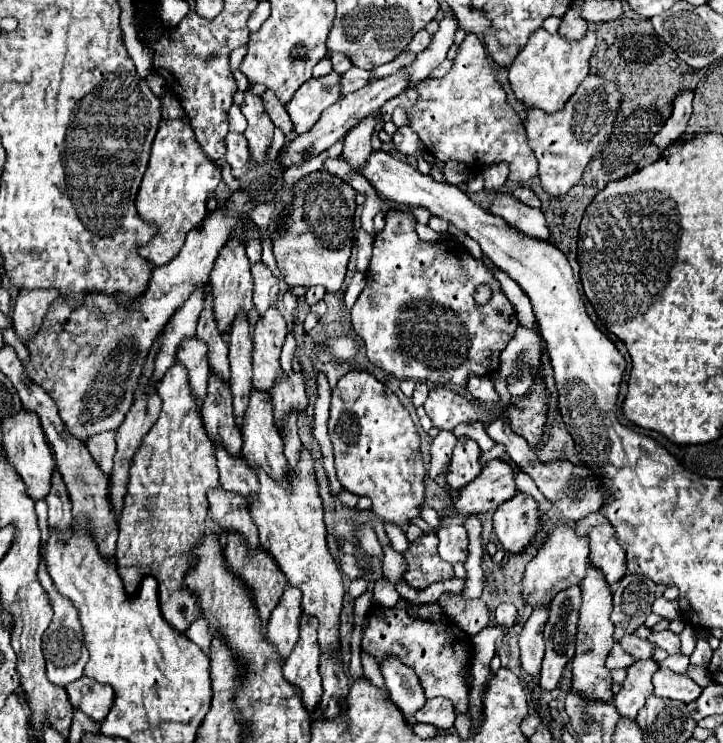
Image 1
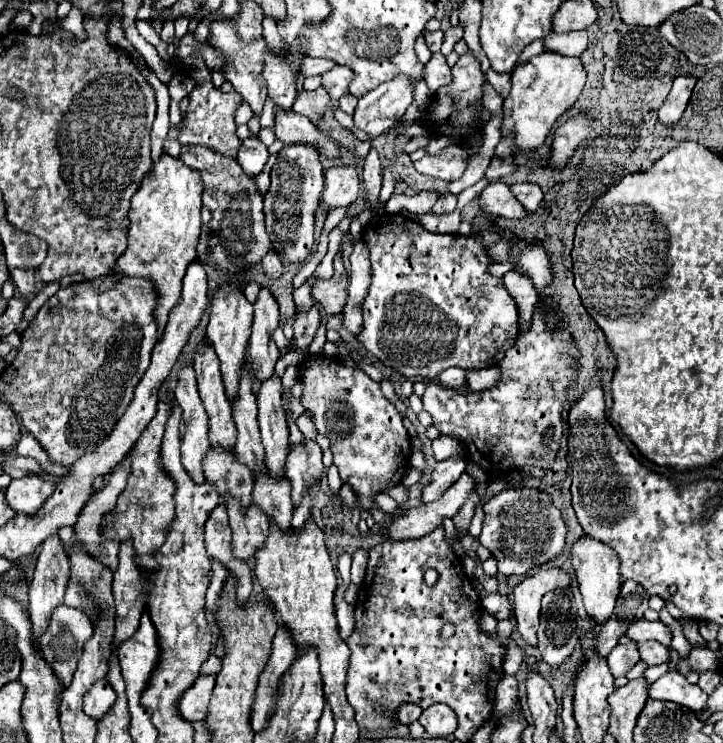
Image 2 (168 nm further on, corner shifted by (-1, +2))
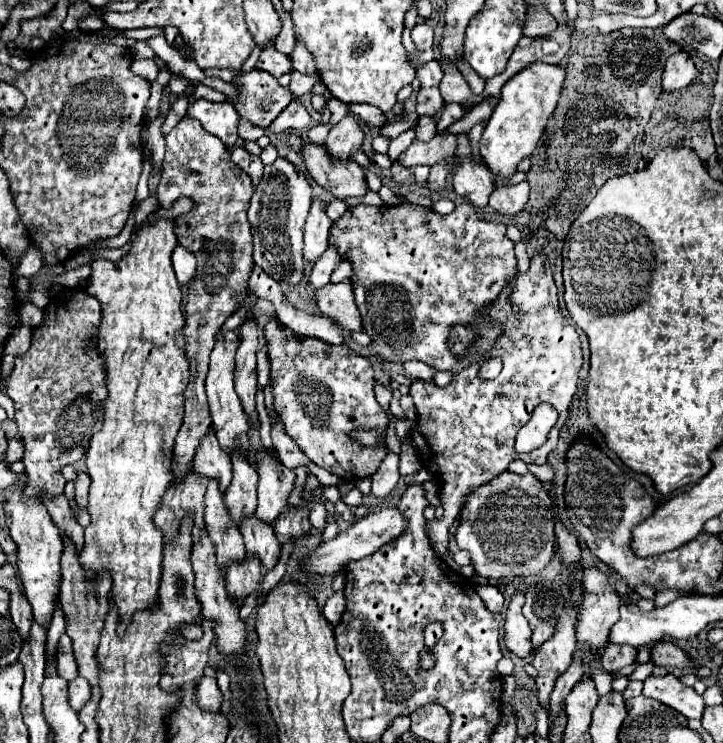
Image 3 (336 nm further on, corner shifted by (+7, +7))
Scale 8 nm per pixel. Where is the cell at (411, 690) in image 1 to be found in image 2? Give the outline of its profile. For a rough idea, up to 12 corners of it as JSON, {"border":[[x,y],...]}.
{"border":[[402,703],[398,719],[404,725],[416,721],[422,713],[420,705]]}

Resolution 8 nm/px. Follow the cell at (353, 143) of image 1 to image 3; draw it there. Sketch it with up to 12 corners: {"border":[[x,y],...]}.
{"border":[[314,200],[304,226],[304,258],[326,252],[332,222]]}

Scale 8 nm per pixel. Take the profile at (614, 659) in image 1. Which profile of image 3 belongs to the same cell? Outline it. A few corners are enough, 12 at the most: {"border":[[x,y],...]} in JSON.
{"border":[[608,644],[602,668],[610,674],[636,662],[634,646]]}

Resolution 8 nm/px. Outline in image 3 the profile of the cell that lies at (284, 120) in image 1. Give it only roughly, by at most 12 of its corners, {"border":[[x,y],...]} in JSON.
{"border":[[296,136],[290,146],[306,160],[310,176],[336,198],[368,192],[364,168],[332,162],[324,146]]}

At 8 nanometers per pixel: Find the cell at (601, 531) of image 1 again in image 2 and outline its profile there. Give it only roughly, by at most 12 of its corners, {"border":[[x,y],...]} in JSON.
{"border":[[584,535],[572,567],[586,613],[610,619],[620,587],[620,559],[608,543]]}

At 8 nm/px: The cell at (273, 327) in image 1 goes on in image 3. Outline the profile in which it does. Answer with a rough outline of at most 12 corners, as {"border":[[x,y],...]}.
{"border":[[266,450],[256,518],[272,524],[286,510],[296,476]]}

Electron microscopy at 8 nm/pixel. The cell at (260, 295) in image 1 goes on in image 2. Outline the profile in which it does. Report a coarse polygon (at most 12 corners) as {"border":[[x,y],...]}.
{"border":[[268,287],[254,301],[248,361],[258,381],[272,375],[280,351],[272,333],[280,305]]}

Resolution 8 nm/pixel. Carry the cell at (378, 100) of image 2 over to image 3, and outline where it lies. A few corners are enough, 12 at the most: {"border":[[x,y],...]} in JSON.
{"border":[[356,116],[332,126],[324,142],[328,156],[348,160],[364,132]]}

